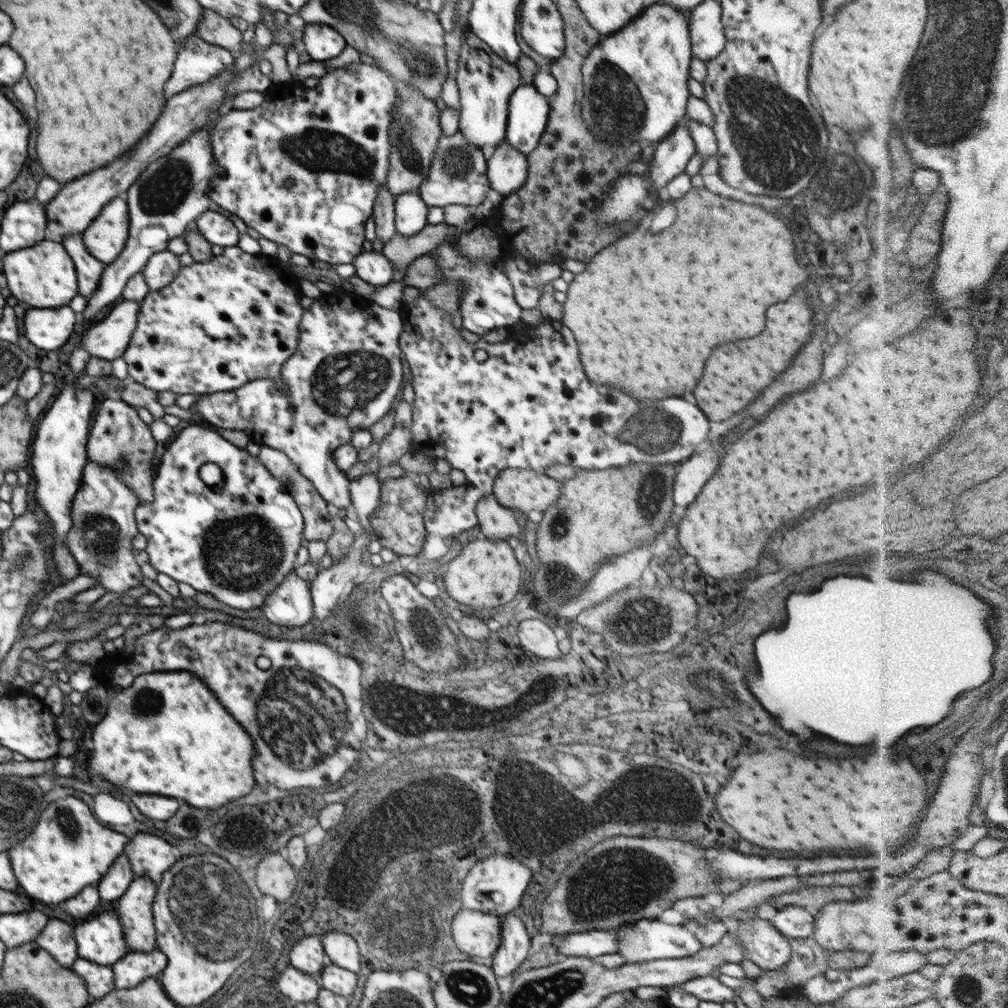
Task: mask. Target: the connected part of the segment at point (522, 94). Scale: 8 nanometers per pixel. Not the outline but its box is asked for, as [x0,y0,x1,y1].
[506,84,549,156]

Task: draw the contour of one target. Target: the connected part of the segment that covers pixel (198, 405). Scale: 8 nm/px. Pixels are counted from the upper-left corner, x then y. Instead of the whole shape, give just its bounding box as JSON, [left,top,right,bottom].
[192,289,404,510]

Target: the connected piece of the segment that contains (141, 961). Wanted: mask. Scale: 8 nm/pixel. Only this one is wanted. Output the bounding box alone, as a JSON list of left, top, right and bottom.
[111,949,167,988]

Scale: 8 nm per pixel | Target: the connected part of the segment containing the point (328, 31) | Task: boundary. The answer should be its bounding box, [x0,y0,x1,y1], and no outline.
[300,24,347,64]

